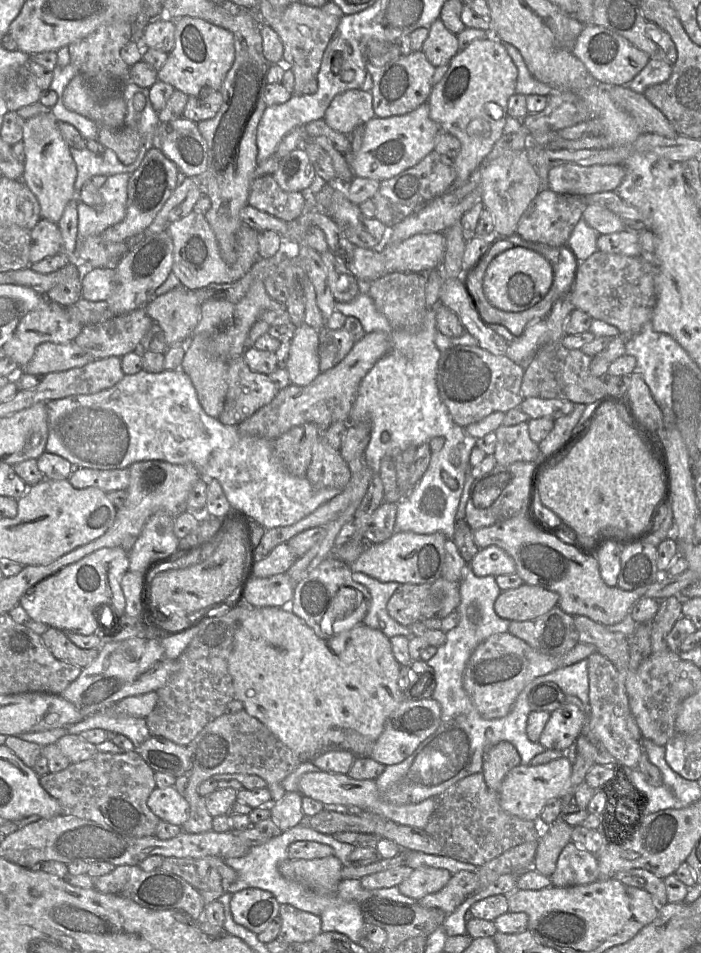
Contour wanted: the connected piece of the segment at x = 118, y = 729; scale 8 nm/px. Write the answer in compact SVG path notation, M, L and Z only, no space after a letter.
M106 709L67 727L68 734L72 735L93 729L103 729L112 735L124 735L132 741L135 749L151 737L146 719L114 713L113 709Z

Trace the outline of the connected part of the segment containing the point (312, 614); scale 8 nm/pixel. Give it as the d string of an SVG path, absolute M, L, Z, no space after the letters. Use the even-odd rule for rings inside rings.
M327 557L304 580L295 585L294 598L288 608L313 629L318 637L328 639L361 624L368 612L370 603L371 596L368 589L353 580L349 565L335 557ZM344 586L355 588L363 595L363 600L351 614L341 620L334 621L330 626L322 618L328 604L335 598L339 589Z

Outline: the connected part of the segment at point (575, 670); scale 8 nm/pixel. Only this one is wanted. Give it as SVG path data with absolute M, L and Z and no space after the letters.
M584 659L572 665L559 668L548 674L540 676L541 681L556 683L565 694L578 697L589 715L589 678L588 660Z

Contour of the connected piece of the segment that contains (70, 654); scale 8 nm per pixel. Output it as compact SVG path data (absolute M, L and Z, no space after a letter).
M48 628L42 640L53 656L82 669L89 667L99 656L99 649L82 649L76 646L66 632L56 628Z

